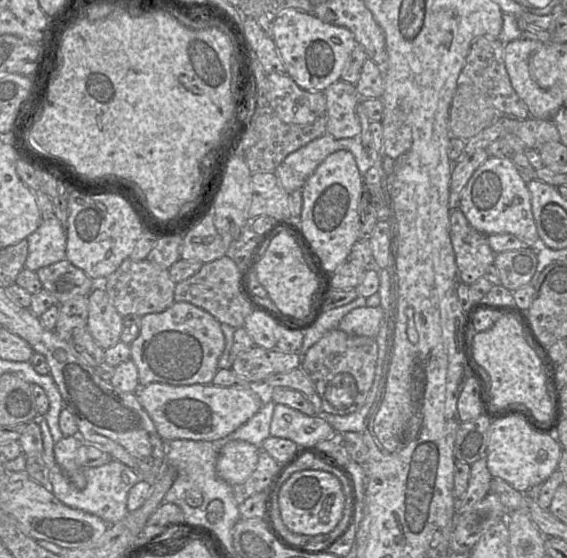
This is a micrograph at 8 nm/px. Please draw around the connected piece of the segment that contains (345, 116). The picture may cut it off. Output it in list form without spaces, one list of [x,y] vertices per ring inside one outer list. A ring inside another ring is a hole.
[[[338,80],[324,89],[326,134],[336,139],[352,138],[361,132],[356,106],[361,101],[355,84]]]

